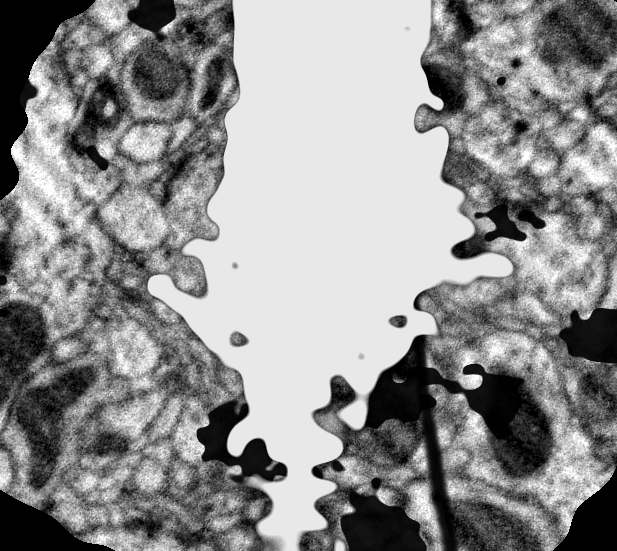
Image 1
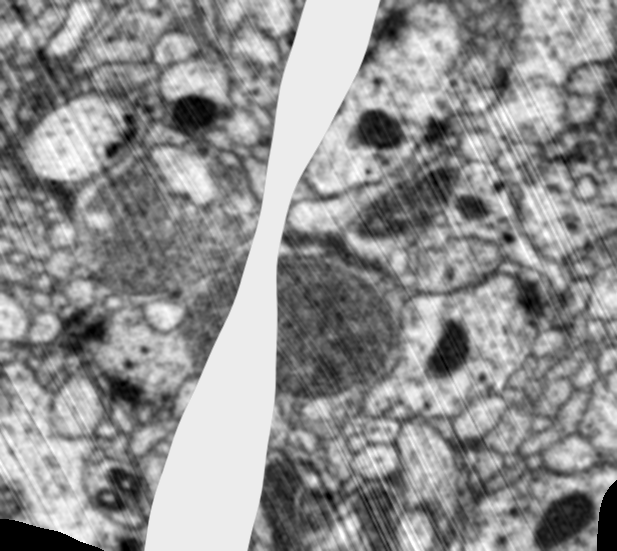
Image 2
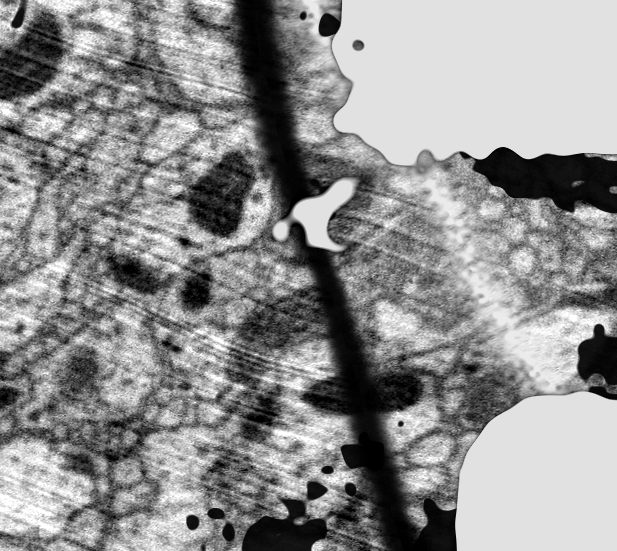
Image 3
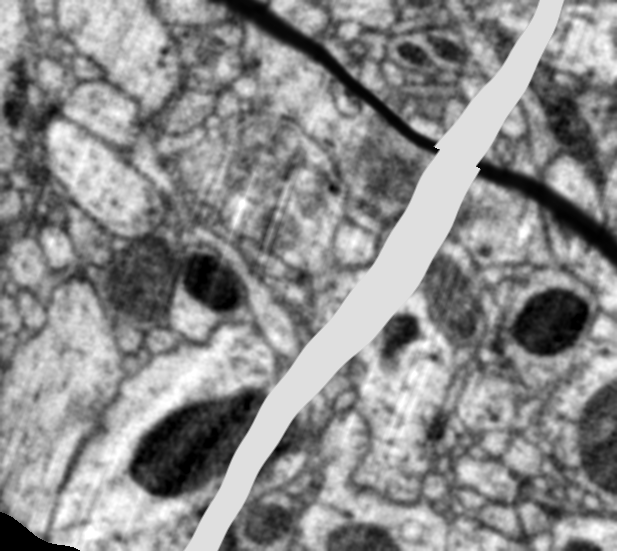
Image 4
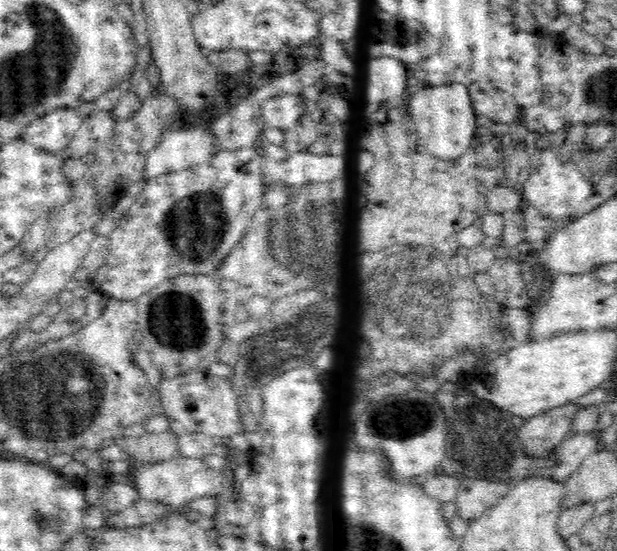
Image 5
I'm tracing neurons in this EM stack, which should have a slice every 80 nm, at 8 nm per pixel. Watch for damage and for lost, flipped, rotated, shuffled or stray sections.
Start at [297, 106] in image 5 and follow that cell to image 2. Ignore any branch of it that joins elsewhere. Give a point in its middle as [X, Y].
[375, 462]

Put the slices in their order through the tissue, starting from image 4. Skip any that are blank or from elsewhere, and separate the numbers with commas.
4, 5, 1, 3, 2

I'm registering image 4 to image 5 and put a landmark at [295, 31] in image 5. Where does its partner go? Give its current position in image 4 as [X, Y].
[514, 22]

